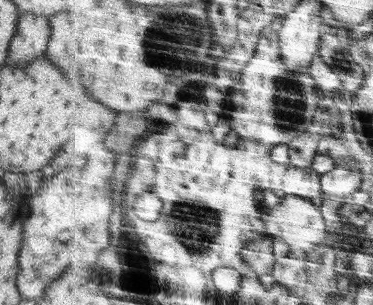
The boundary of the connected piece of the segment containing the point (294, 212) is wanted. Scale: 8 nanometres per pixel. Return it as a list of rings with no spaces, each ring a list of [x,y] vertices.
[[[286,196],[277,206],[264,208],[264,221],[268,225],[268,237],[282,239],[299,254],[312,254],[327,239],[326,219],[318,200],[302,196]]]

